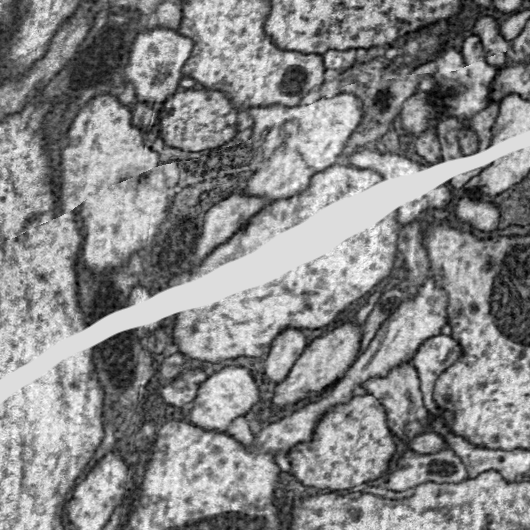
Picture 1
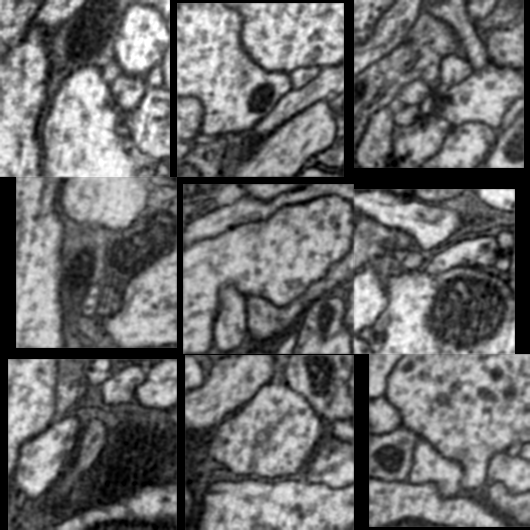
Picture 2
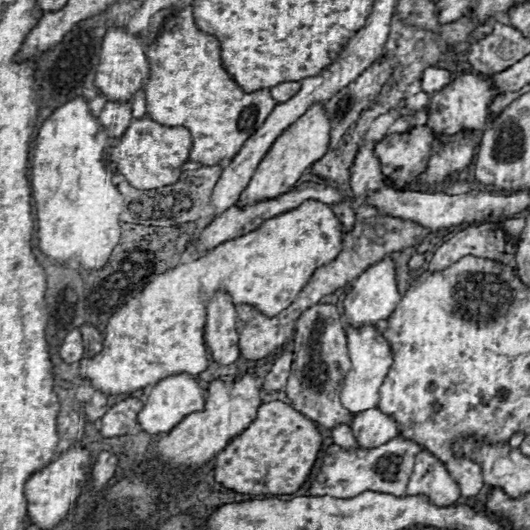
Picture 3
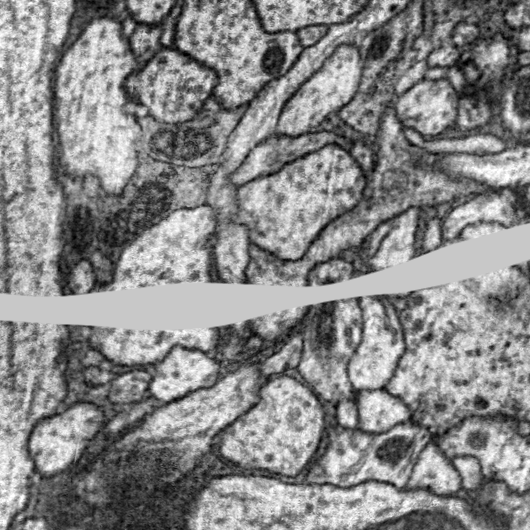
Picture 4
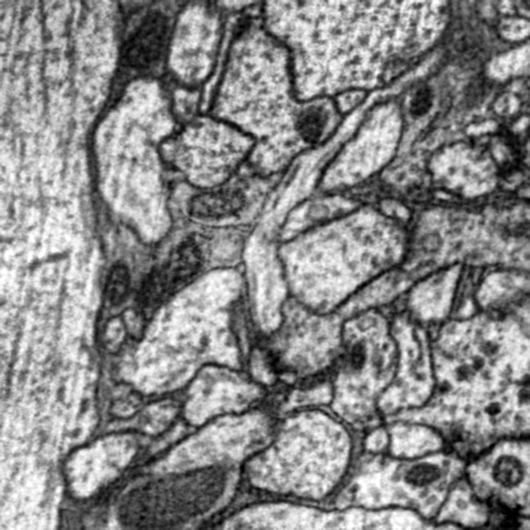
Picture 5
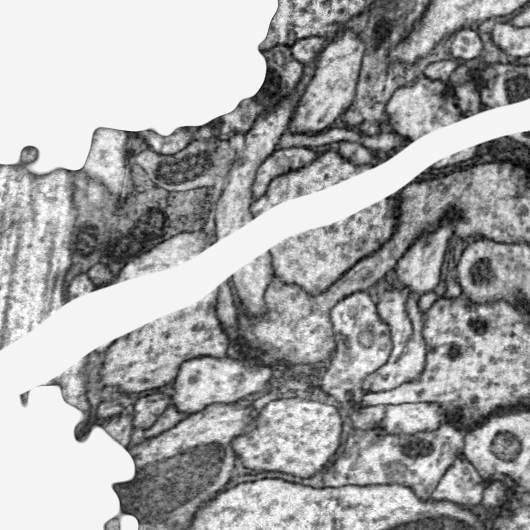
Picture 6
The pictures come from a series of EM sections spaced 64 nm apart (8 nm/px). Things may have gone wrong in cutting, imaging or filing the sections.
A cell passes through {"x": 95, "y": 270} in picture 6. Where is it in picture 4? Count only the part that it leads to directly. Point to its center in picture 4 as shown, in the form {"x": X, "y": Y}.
{"x": 104, "y": 269}

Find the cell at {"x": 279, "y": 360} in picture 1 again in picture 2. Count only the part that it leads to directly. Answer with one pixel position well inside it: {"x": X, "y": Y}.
{"x": 230, "y": 331}

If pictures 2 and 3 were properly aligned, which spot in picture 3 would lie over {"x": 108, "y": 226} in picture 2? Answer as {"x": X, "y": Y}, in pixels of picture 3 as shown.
{"x": 85, "y": 270}

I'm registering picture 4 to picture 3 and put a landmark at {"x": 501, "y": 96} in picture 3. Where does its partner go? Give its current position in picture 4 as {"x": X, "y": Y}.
{"x": 529, "y": 55}

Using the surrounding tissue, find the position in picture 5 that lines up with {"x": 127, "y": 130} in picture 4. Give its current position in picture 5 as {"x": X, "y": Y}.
{"x": 166, "y": 192}

